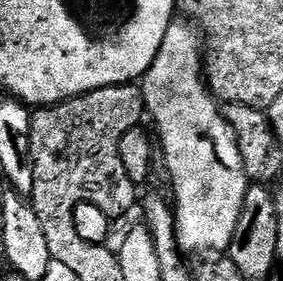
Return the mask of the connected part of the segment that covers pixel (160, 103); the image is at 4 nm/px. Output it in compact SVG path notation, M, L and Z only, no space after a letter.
M188 30L182 31L180 42L176 36L169 37L158 52L152 67L144 73L142 93L147 113L150 118L152 114L161 136L164 137L164 162L168 165L172 190L176 193L174 213L177 244L185 255L204 256L209 252L227 251L240 210L244 207L244 199L250 193L250 181L244 172L244 161L240 155L240 145L236 143L236 135L228 127L228 122L206 85L202 73L202 42L193 34Z

